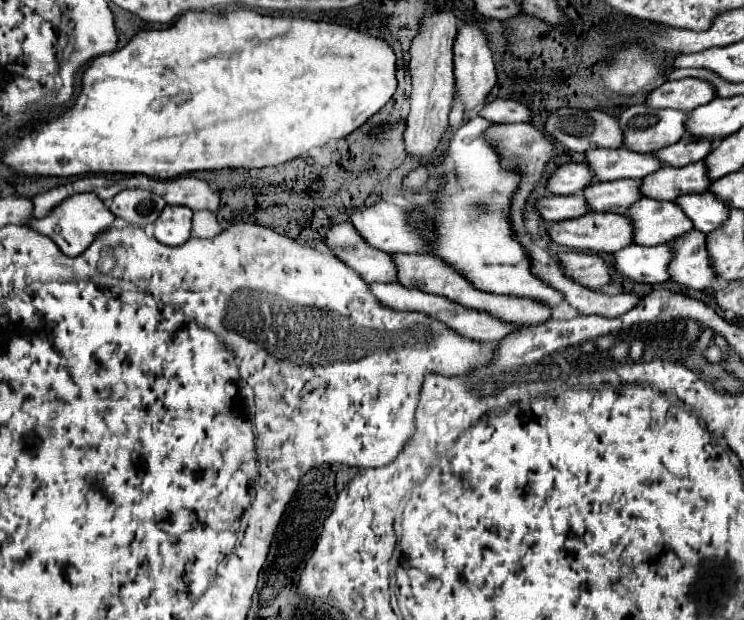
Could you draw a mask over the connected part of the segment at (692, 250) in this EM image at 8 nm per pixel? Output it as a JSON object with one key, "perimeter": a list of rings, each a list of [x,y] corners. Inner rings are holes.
{"perimeter":[[[692,230],[676,240],[676,258],[672,260],[672,280],[686,288],[708,290],[716,280],[716,270],[706,250],[706,234]]]}

